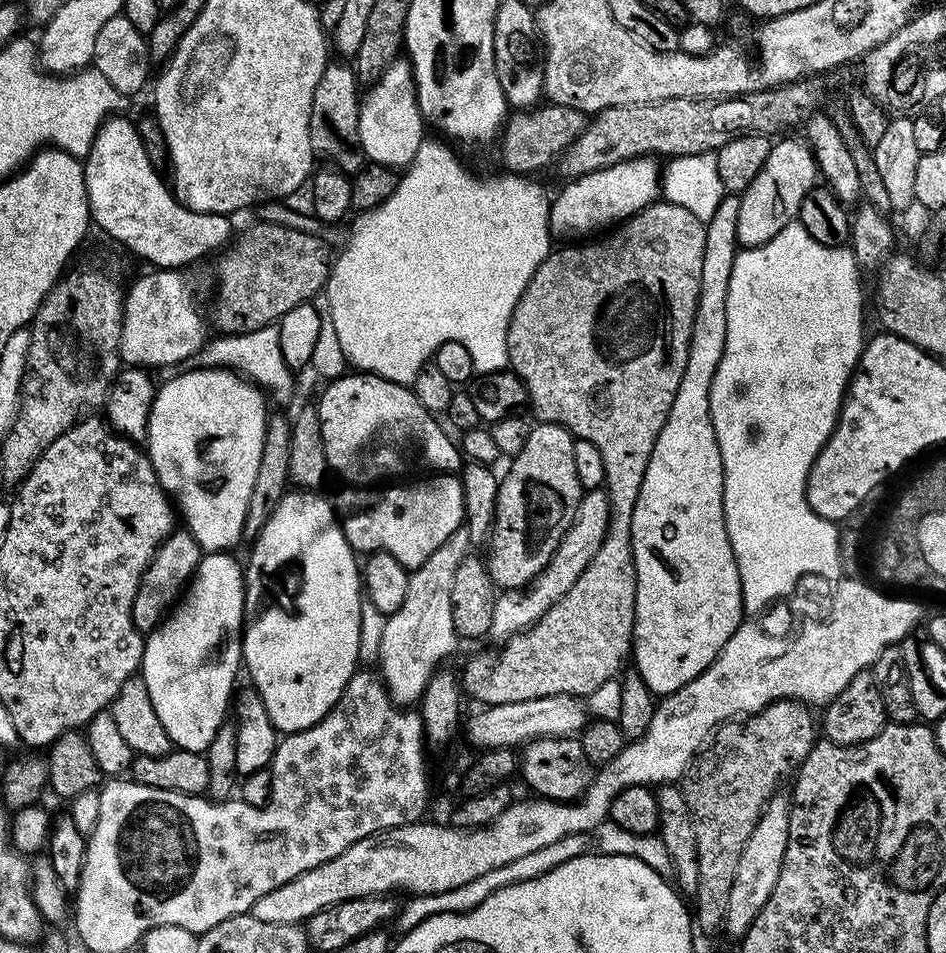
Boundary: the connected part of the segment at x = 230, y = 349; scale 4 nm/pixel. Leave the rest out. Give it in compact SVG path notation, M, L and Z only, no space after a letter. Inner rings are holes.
M277 325L260 327L250 332L220 334L217 337L207 339L194 354L160 368L158 370L160 378L163 381L173 380L195 369L231 368L260 387L271 399L273 397L279 403L277 404L279 407L286 408L294 396L295 375L282 356Z

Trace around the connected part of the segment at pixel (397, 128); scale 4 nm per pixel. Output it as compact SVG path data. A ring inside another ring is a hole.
M398 58L367 89L361 99L358 122L360 146L371 163L405 168L426 138L424 128L426 129L426 121L417 104L411 64L407 59Z

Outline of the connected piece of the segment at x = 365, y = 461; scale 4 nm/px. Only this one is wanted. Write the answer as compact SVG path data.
M359 370L349 371L339 376L337 380L327 381L323 385L324 393L320 401L314 404L320 425L322 426L322 442L326 446L326 462L333 473L336 472L342 479L348 480L352 486L368 486L373 482L380 482L383 476L400 478L403 472L416 468L421 464L432 474L452 474L461 467L462 452L450 437L444 433L445 425L439 424L437 417L428 412L418 402L411 387L395 384L386 378L371 372Z

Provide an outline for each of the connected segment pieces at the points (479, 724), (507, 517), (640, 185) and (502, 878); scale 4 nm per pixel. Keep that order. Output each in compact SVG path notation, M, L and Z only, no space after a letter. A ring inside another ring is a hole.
M547 696L530 698L530 702L506 702L481 707L472 717L467 717L468 740L477 744L477 749L516 748L529 740L540 740L543 736L575 737L586 727L586 708L575 696Z
M536 422L532 424L530 438L519 454L511 457L508 473L503 473L498 498L496 517L492 523L492 535L487 545L486 563L493 584L500 590L523 590L542 574L558 550L562 538L574 522L582 489L578 482L578 470L574 467L574 446L576 437L560 424Z
M639 156L618 162L606 170L579 176L577 180L567 181L563 186L565 188L554 196L548 209L548 224L552 227L553 237L588 238L609 226L619 225L637 216L642 209L657 203L662 192L662 168L653 157Z
M589 833L570 834L550 846L542 846L542 850L534 850L534 854L525 854L523 858L514 858L514 862L506 862L506 866L498 866L498 870L490 870L490 874L482 874L482 878L474 878L474 882L466 882L466 886L462 886L458 890L439 892L433 896L413 895L409 899L412 901L405 908L403 905L397 911L394 927L397 928L397 933L403 934L414 930L414 926L422 926L422 922L426 922L432 916L441 916L446 912L462 913L474 910L474 906L486 902L486 898L490 898L490 894L502 890L506 886L514 886L527 880L533 880L558 866L562 866L562 862L570 862L574 858L585 855L589 851L588 844L590 848Z

